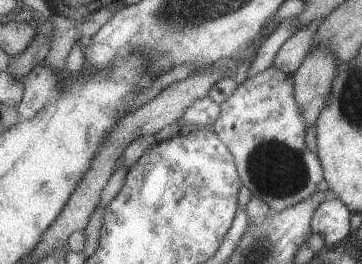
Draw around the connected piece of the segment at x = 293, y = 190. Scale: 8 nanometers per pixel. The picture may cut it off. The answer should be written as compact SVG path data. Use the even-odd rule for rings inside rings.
M274 65L264 73L247 78L234 95L221 104L222 115L211 129L231 149L243 183L255 198L265 201L272 211L297 206L321 189L326 180L321 159L305 143L308 126L294 95L294 77Z

